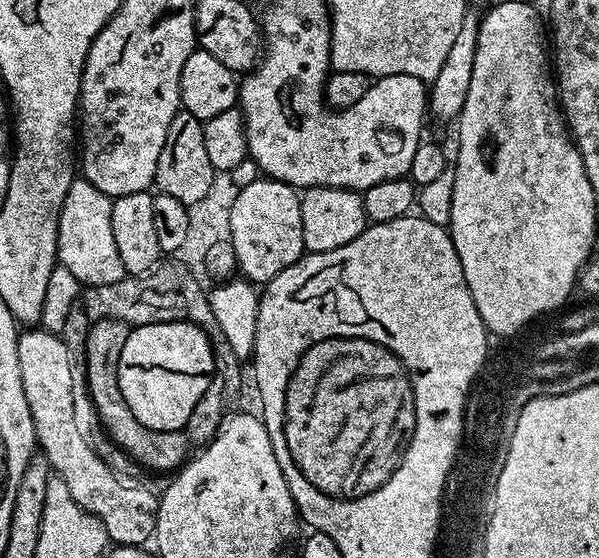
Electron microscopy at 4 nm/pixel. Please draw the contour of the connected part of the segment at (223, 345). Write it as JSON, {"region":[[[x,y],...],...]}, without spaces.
{"region":[[[165,260],[145,275],[125,276],[117,284],[88,286],[82,289],[80,303],[88,321],[111,318],[134,328],[145,324],[165,322],[191,322],[201,327],[211,342],[215,368],[223,382],[223,408],[226,413],[238,413],[243,398],[243,366],[233,346],[225,337],[213,314],[210,297],[199,284],[196,273],[189,271],[181,262]]]}

